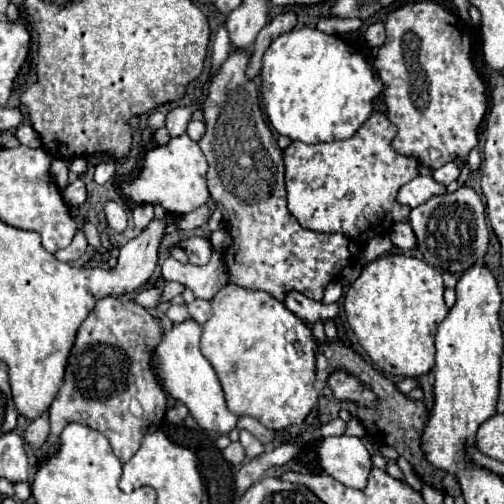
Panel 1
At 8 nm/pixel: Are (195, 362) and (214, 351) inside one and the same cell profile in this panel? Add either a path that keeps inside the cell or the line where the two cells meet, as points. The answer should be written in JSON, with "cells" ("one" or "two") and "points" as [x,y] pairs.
{"cells":"two","points":[[202,326],[200,338],[201,353],[203,353],[207,361],[215,369],[219,383],[223,388],[227,409],[240,418]]}

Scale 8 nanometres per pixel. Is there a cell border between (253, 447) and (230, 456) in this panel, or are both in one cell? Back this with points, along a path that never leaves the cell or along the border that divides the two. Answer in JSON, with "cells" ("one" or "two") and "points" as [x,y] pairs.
{"cells":"two","points":[[236,440],[238,442],[241,442],[247,459]]}

